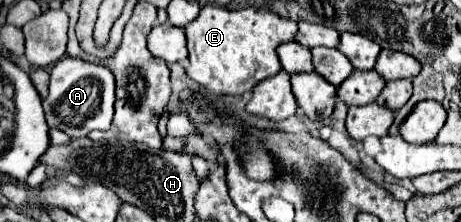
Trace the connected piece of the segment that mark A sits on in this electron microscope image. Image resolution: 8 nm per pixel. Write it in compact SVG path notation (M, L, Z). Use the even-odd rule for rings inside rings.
M62 57L50 69L50 95L42 101L48 127L58 127L68 137L86 137L94 129L108 129L114 115L114 79L112 73L82 59Z

